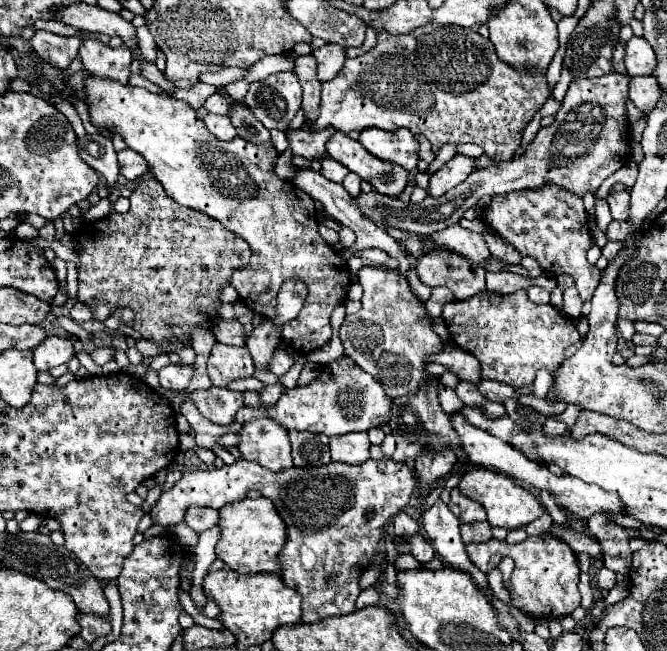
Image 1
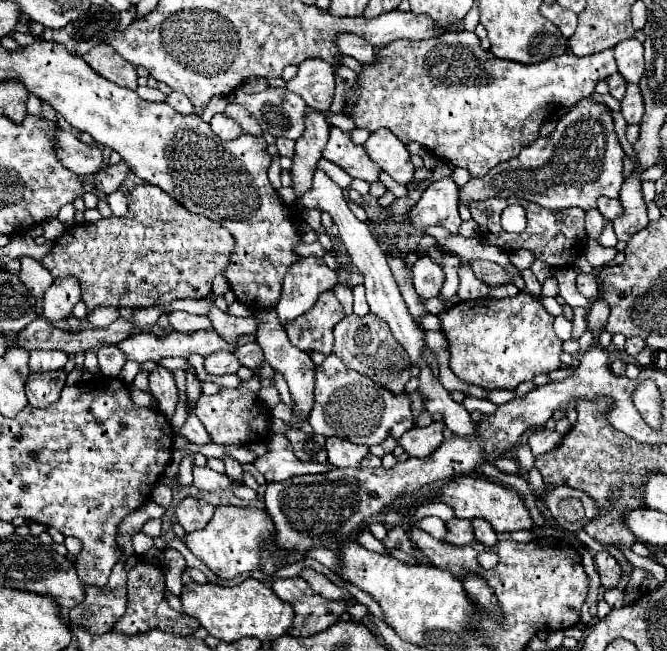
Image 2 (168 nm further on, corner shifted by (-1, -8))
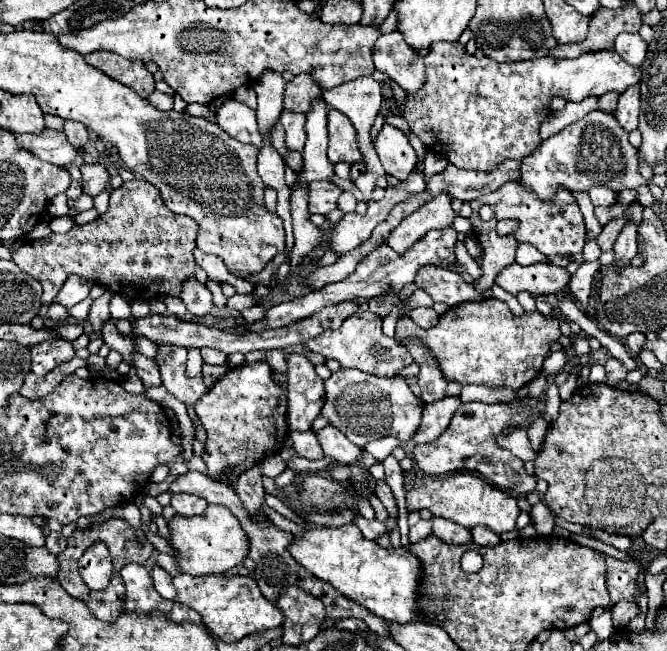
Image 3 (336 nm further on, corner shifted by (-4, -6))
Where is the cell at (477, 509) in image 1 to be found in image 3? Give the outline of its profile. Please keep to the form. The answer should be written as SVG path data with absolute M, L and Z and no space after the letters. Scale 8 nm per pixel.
M474 527L472 529L472 541L476 545L482 545L482 547L492 547L492 545L498 545L500 543L500 535L496 535L492 529L488 527Z

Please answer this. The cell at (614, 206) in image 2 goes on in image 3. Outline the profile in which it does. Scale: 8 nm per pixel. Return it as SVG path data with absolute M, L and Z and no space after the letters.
M594 187L590 193L590 199L594 205L602 205L602 207L612 207L616 203L616 193L608 187Z

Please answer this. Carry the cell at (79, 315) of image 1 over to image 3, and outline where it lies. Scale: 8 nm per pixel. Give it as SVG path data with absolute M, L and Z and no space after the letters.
M52 303L52 305L48 307L48 317L50 317L52 321L56 321L56 323L64 323L66 319L70 319L70 313L68 313L66 307Z

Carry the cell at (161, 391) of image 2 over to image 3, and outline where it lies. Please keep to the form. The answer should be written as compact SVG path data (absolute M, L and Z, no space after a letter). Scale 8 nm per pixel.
M144 355L136 357L136 363L134 363L136 371L138 371L138 377L142 379L142 383L146 387L150 385L162 385L162 377L160 377L160 369L158 369L158 363L154 359L148 359Z

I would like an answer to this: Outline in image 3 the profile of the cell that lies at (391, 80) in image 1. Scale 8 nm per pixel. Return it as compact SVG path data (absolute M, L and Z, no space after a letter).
M438 41L438 43L434 43L428 51L422 51L422 59L424 59L424 65L426 65L426 81L424 81L422 89L418 89L418 91L414 91L414 93L406 93L406 99L404 99L404 101L398 101L394 95L392 95L390 99L384 97L380 115L382 115L382 117L388 117L388 115L396 115L396 113L400 111L400 117L406 119L410 131L412 131L414 135L418 135L418 137L422 139L422 143L424 143L430 151L434 151L434 153L446 157L452 165L456 165L456 167L460 167L460 169L486 171L486 173L488 173L488 171L494 171L494 169L496 169L498 165L502 165L506 159L522 159L524 155L532 153L532 151L538 147L538 143L542 141L538 129L540 129L540 123L552 113L552 109L550 109L550 101L552 101L554 97L562 97L562 99L566 99L566 101L574 101L574 103L578 103L578 101L582 101L582 99L586 99L586 95L596 95L596 97L600 97L600 95L604 95L606 91L620 91L620 93L622 93L626 87L630 87L630 85L638 85L638 83L640 83L640 69L628 65L620 55L616 55L616 51L598 51L598 53L588 53L588 55L582 55L582 57L576 57L576 59L542 57L542 59L534 59L534 61L498 63L498 61L494 61L494 59L490 59L490 57L482 57L482 59L478 59L476 55L468 53L466 47L464 47L460 41Z

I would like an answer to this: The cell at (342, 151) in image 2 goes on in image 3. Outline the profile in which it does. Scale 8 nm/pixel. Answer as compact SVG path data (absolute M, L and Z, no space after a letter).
M328 111L328 159L332 163L360 163L364 157L358 149L356 129L352 127L350 119L346 115L340 115L338 111Z

